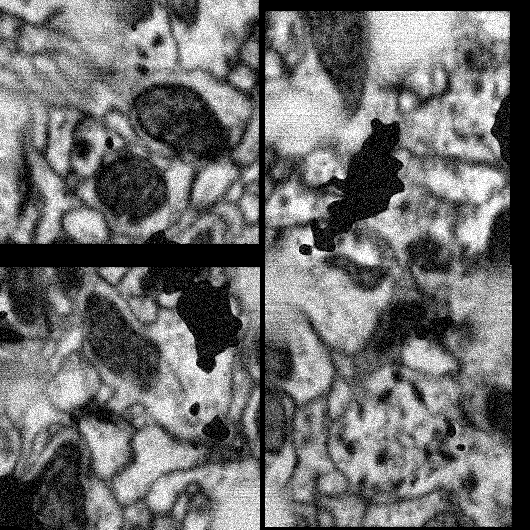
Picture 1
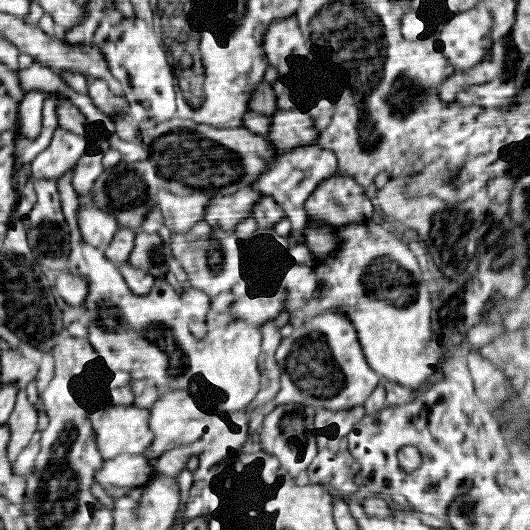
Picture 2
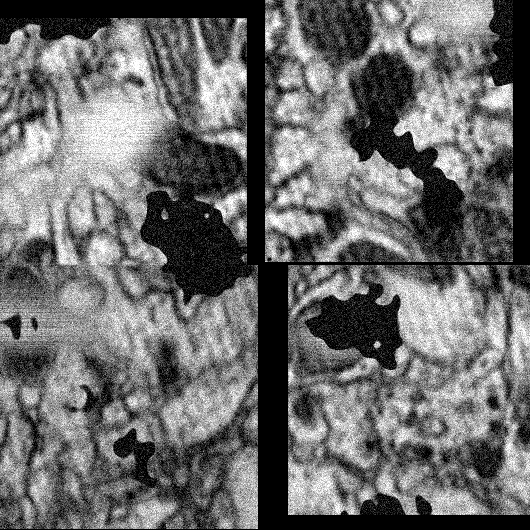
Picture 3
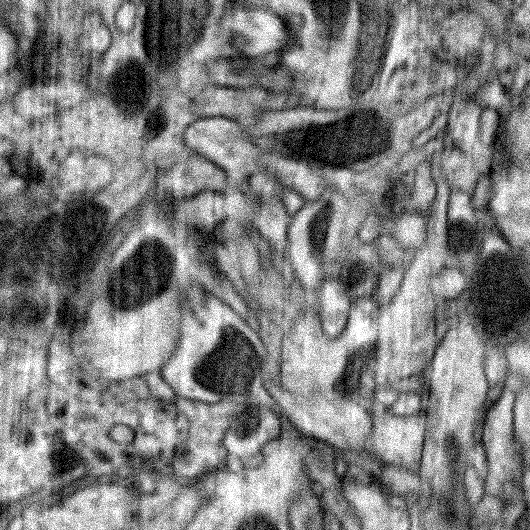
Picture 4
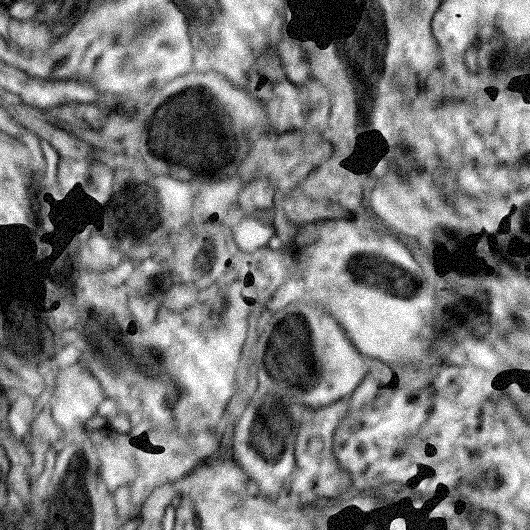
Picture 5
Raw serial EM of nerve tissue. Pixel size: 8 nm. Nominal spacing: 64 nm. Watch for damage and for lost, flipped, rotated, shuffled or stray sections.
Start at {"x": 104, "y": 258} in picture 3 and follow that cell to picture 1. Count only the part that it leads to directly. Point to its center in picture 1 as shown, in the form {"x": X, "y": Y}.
{"x": 84, "y": 226}

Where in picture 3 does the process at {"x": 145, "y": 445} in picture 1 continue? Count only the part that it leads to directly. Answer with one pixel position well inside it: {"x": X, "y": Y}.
{"x": 191, "y": 417}

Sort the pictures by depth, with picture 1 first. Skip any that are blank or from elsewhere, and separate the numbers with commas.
1, 5, 2, 4, 3

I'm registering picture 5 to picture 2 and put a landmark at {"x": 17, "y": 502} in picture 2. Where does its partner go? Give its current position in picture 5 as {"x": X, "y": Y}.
{"x": 39, "y": 527}

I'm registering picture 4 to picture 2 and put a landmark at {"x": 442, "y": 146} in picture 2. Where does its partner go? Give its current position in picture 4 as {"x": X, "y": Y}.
{"x": 100, "y": 140}

